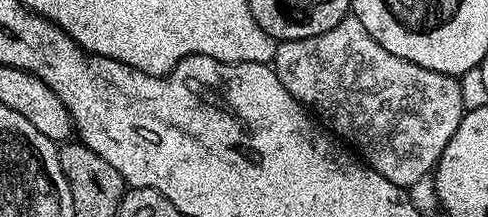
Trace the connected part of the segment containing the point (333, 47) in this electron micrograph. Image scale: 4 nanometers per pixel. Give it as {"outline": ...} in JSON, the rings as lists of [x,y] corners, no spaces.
{"outline":[[[346,16],[343,20],[339,20],[339,24],[335,24],[335,28],[331,28],[331,32],[323,32],[319,36],[280,43],[271,65],[279,76],[279,80],[283,80],[283,88],[287,88],[287,92],[291,96],[295,96],[295,100],[299,100],[306,110],[316,115],[342,143],[350,142],[350,144],[345,144],[348,144],[360,155],[365,165],[375,172],[379,172],[379,176],[387,176],[387,180],[391,180],[391,184],[402,188],[410,188],[409,186],[423,181],[424,178],[426,181],[432,175],[443,148],[447,148],[447,140],[451,140],[451,136],[455,136],[455,128],[459,128],[461,117],[465,115],[467,109],[465,98],[461,95],[461,86],[457,83],[460,81],[454,75],[431,72],[431,68],[419,68],[419,64],[411,64],[411,60],[403,60],[399,56],[394,56],[392,52],[387,52],[387,48],[383,48],[383,44],[375,41],[371,36],[371,32],[367,32],[367,28],[363,28],[363,24],[359,24],[359,20],[352,16]]]}

